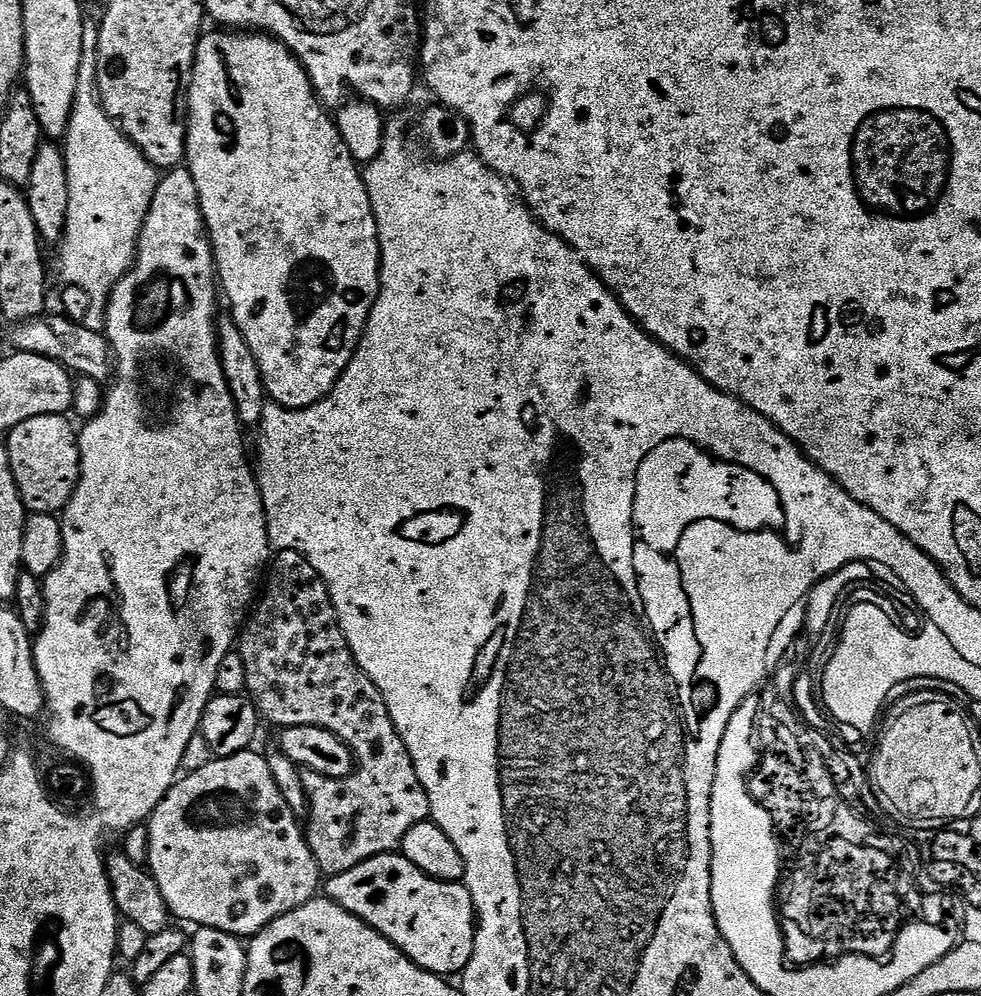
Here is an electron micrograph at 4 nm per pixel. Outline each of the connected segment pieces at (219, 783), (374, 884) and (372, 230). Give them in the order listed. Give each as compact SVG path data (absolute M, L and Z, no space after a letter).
M245 750L233 756L221 756L213 758L200 770L194 770L181 775L173 784L171 790L162 798L162 802L153 810L146 823L148 825L148 859L147 871L151 872L162 898L166 902L169 913L180 920L185 920L191 926L213 928L222 930L231 936L251 938L257 936L274 918L310 902L322 888L322 873L320 862L317 860L312 848L308 845L305 833L296 825L297 813L286 806L286 798L278 794L278 785L274 782L274 774L270 774L270 766L263 755L259 756L256 750Z
M383 852L382 855L370 858L350 870L329 875L326 880L326 896L382 933L419 968L425 968L427 972L433 972L436 976L452 978L455 972L456 975L463 973L474 954L478 921L476 908L472 905L472 896L468 893L468 889L460 882L435 880L432 876L427 876L421 868L414 866L402 854Z
M256 30L216 31L220 32L212 32L209 36L208 33L201 35L196 47L196 61L192 71L192 82L188 86L188 150L186 153L186 167L188 173L194 178L194 186L198 190L200 213L204 215L204 226L212 245L212 254L216 257L218 284L222 289L223 295L224 292L228 295L228 304L232 307L230 319L238 326L242 338L246 338L246 342L258 362L260 378L264 381L265 393L270 397L271 403L280 404L283 408L309 408L314 406L314 402L326 398L326 394L330 394L334 390L338 378L346 370L346 366L352 360L352 355L355 354L356 348L360 345L360 340L364 336L364 327L368 325L372 307L376 305L376 299L380 293L380 239L378 238L378 226L374 218L370 194L364 185L361 165L357 164L354 157L350 154L346 142L342 142L342 134L338 130L335 119L330 115L329 109L321 104L319 98L316 97L316 92L313 90L312 83L308 77L308 71L304 69L300 59L283 42L276 39L275 36L261 34Z

